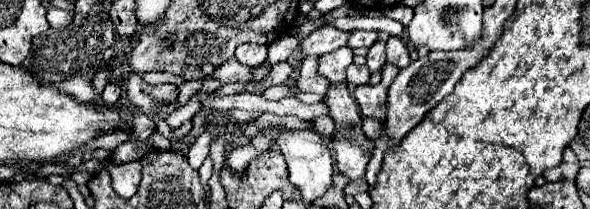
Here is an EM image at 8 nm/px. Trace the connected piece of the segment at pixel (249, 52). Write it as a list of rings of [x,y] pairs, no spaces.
[[[243,43],[235,49],[235,59],[247,67],[257,67],[267,59],[267,45]]]

